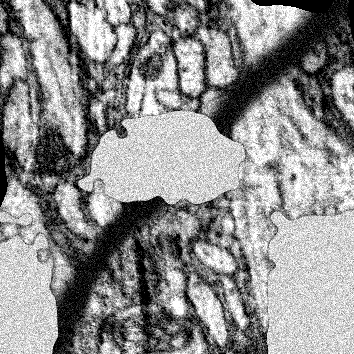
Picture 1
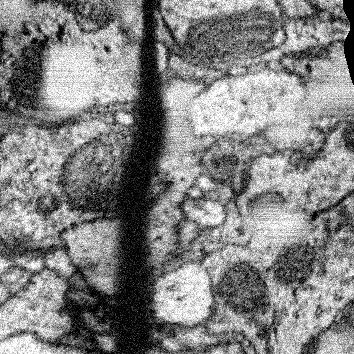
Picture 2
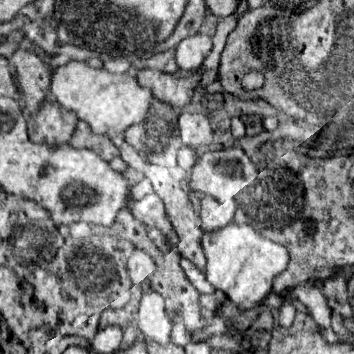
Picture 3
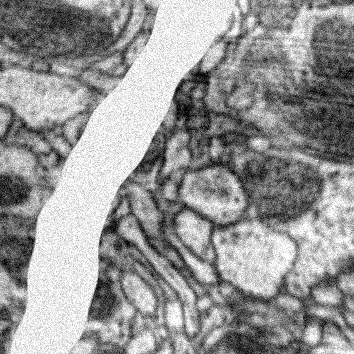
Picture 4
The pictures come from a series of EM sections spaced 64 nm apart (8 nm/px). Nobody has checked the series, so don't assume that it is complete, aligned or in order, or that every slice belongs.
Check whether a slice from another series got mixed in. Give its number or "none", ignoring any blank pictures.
1

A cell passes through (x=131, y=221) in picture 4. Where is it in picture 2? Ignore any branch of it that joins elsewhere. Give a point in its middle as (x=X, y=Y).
(x=208, y=213)

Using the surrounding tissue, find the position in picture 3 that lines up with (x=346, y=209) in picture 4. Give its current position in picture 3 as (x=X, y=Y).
(x=340, y=216)

